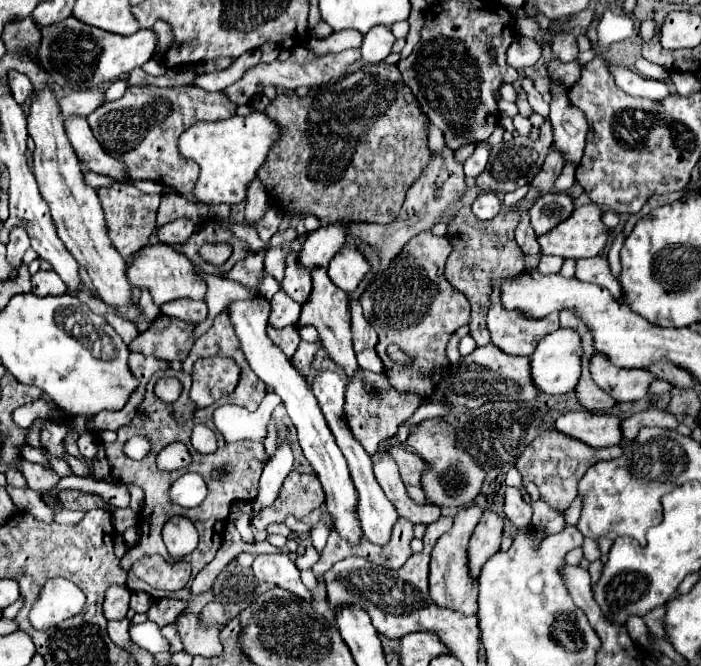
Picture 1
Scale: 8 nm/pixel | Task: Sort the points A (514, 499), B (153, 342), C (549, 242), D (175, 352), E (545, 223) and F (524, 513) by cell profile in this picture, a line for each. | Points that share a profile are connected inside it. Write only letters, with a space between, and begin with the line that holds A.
A F
B D
C
E

